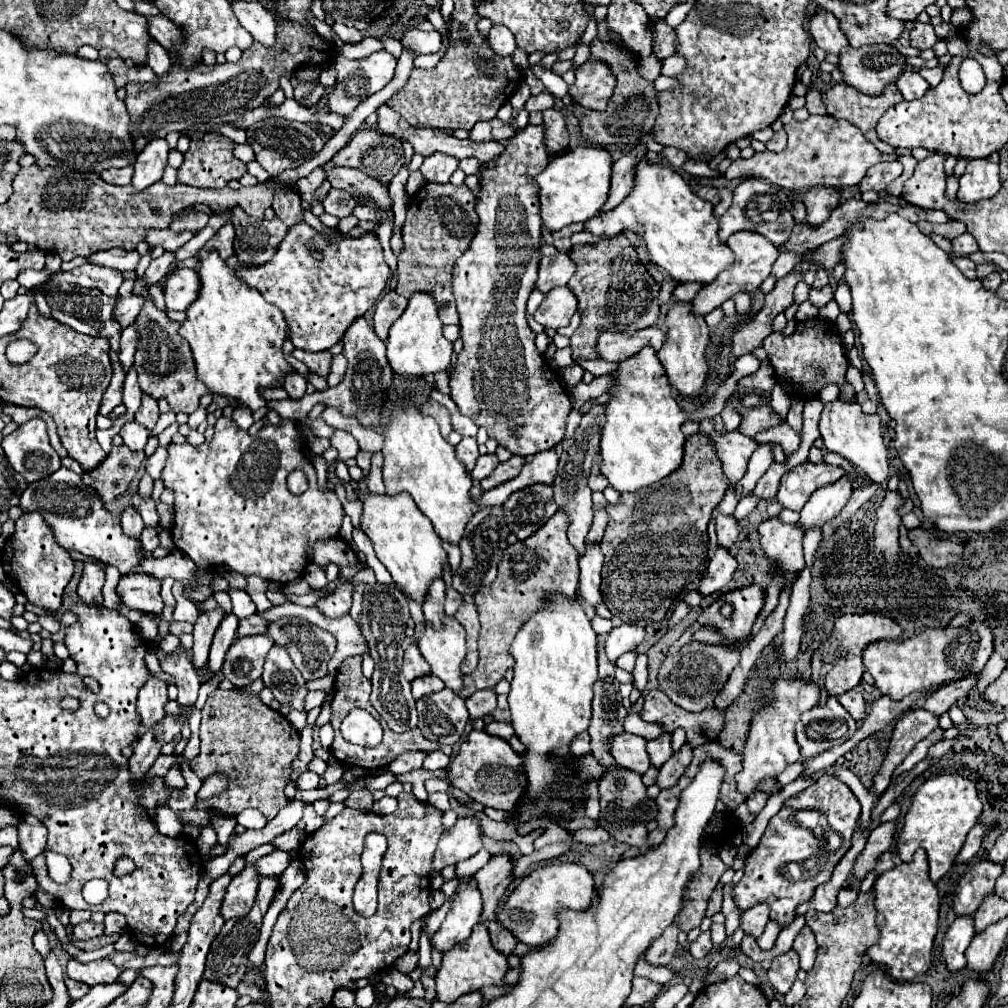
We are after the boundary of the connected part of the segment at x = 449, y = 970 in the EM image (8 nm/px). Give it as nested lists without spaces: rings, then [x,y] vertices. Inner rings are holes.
[[[476,926],[470,938],[458,944],[458,948],[446,952],[446,956],[442,958],[442,964],[436,972],[436,1000],[454,1002],[458,996],[480,990],[482,986],[490,986],[490,984],[502,986],[502,978],[506,972],[508,972],[506,956],[494,950],[486,926]]]

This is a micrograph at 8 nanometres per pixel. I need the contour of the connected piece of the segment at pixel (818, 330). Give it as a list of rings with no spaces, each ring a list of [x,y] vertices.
[[[812,318],[806,322],[798,322],[792,336],[782,336],[782,332],[772,332],[764,340],[764,350],[768,352],[768,360],[772,362],[776,376],[786,380],[798,396],[806,396],[806,392],[818,392],[826,384],[838,384],[840,386],[840,398],[854,398],[852,386],[844,380],[848,358],[842,348],[842,338],[836,328],[836,324]]]

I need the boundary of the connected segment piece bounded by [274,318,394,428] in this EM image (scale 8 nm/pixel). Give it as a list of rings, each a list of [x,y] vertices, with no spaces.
[[[364,318],[354,320],[354,324],[346,330],[342,340],[344,340],[344,352],[342,354],[348,358],[348,368],[346,368],[344,380],[334,388],[328,388],[324,392],[314,392],[310,396],[304,396],[302,400],[290,400],[288,398],[282,402],[274,402],[276,412],[282,418],[294,418],[296,422],[304,424],[312,406],[316,402],[324,402],[326,406],[338,408],[346,416],[356,416],[362,422],[362,426],[366,426],[366,428],[374,428],[380,422],[380,412],[382,412],[382,404],[386,398],[386,390],[392,386],[392,378],[394,378],[392,368],[386,360],[384,342],[374,334],[374,328]]]

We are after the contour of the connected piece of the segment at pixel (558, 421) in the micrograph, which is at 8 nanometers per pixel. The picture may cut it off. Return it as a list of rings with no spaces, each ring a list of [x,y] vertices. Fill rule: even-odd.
[[[528,124],[524,130],[518,130],[514,134],[514,138],[510,138],[508,142],[504,142],[504,150],[502,154],[492,162],[492,164],[484,164],[482,170],[480,170],[480,198],[476,200],[476,212],[478,212],[478,228],[476,228],[476,234],[474,234],[474,240],[470,242],[470,248],[456,260],[454,264],[454,270],[452,270],[452,284],[454,284],[454,298],[456,298],[456,306],[458,306],[458,314],[460,314],[460,338],[464,342],[464,348],[462,352],[458,354],[458,362],[456,366],[452,368],[450,372],[450,398],[456,402],[460,414],[464,416],[470,416],[472,422],[476,426],[482,426],[488,430],[488,436],[494,438],[498,444],[506,446],[512,454],[518,454],[518,456],[532,456],[532,454],[538,454],[542,450],[552,450],[556,444],[562,442],[564,438],[564,426],[566,426],[566,420],[568,420],[568,414],[572,410],[572,404],[570,404],[570,398],[566,394],[566,390],[562,388],[560,380],[558,380],[558,374],[554,374],[554,370],[550,370],[550,366],[546,364],[544,356],[538,352],[538,348],[534,346],[534,332],[530,330],[528,326],[528,320],[526,320],[526,300],[530,296],[530,292],[534,290],[534,280],[538,278],[538,264],[540,264],[540,236],[542,236],[542,218],[540,218],[540,210],[538,210],[538,184],[534,182],[532,176],[536,176],[538,172],[542,172],[550,160],[544,144],[542,144],[542,134],[544,134],[544,126],[532,126]],[[516,428],[524,428],[524,434],[520,438],[514,436],[514,430]]]

